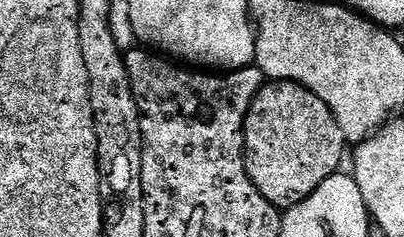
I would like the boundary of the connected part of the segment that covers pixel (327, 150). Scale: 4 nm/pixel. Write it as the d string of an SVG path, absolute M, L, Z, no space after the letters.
M269 81L254 97L245 118L245 171L255 189L259 189L259 193L263 193L273 207L288 209L311 197L311 193L315 193L315 189L319 189L327 177L342 170L341 158L345 150L345 134L343 129L339 129L339 121L335 121L331 109L327 109L327 105L323 105L323 101L319 101L319 97L315 97L315 93L303 85Z

